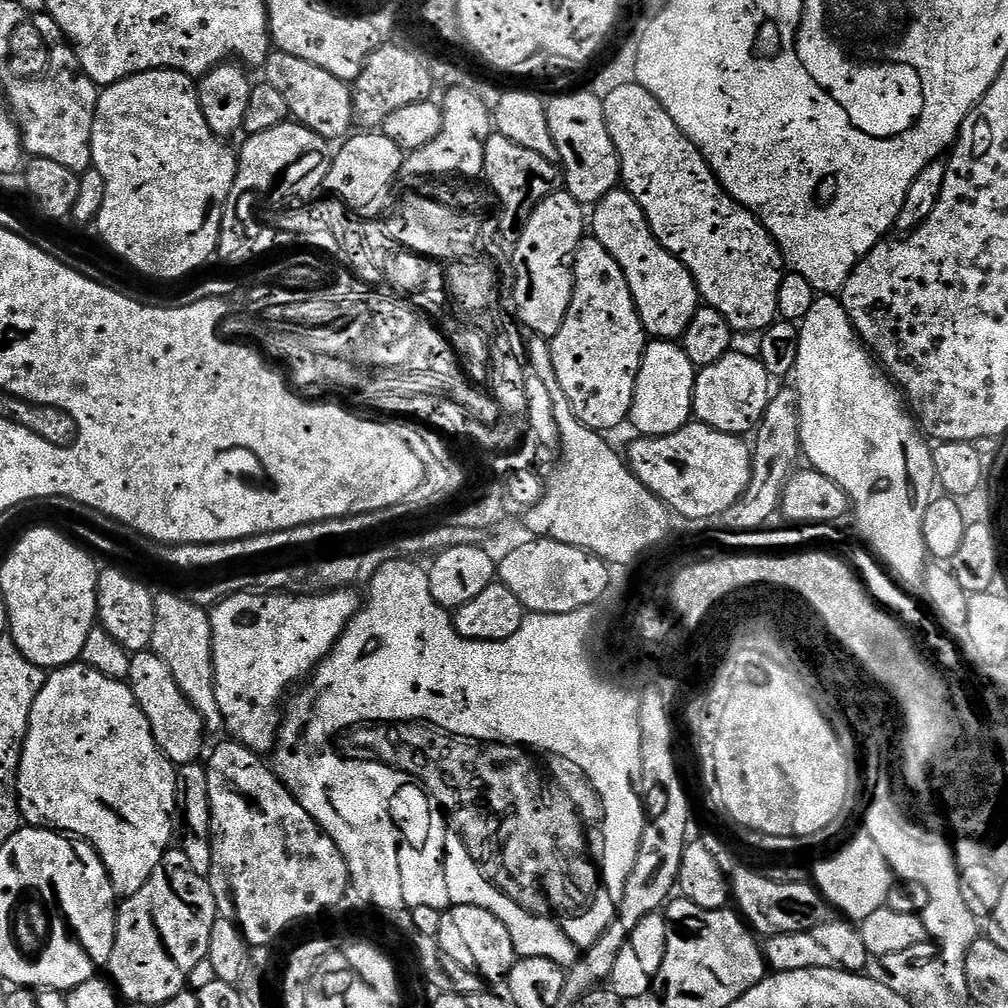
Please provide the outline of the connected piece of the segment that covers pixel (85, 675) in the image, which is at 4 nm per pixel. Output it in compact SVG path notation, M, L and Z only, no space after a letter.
M77 662L68 664L64 668L55 669L45 679L38 698L34 698L34 706L30 710L28 733L24 739L24 749L20 755L20 769L16 771L14 795L20 799L18 812L25 825L34 828L50 828L53 832L67 834L91 844L96 853L100 855L100 861L104 863L104 869L108 872L108 877L117 897L123 898L138 894L138 890L142 890L142 886L146 886L150 874L154 874L154 866L158 866L158 862L162 862L164 853L173 843L172 822L176 815L176 799L174 798L176 769L177 765L173 764L171 760L167 760L164 757L164 751L156 745L156 739L150 730L150 722L146 718L142 706L138 706L131 687L123 680L107 677L106 674L100 673L97 669L89 668L81 662Z

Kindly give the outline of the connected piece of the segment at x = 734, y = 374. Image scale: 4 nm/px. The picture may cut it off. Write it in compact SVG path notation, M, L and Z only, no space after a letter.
M733 350L718 362L699 369L696 373L692 410L695 419L719 432L743 437L759 426L773 395L773 381L762 362L755 355Z

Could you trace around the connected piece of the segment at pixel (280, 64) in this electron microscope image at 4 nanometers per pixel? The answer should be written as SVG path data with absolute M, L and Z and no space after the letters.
M279 50L268 53L268 61L262 66L263 72L266 83L281 92L289 117L295 123L304 124L329 142L343 141L353 131L354 104L349 81L334 78L330 70L322 70L322 66L314 66L314 62L305 62L302 58L294 58L294 54Z

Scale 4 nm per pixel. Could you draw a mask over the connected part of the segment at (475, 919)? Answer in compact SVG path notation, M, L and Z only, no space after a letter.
M453 904L445 907L440 917L442 926L438 926L436 941L450 958L458 962L458 966L466 966L466 970L478 974L485 982L503 981L508 977L518 959L514 942L510 942L510 930L506 930L490 910L473 904Z

